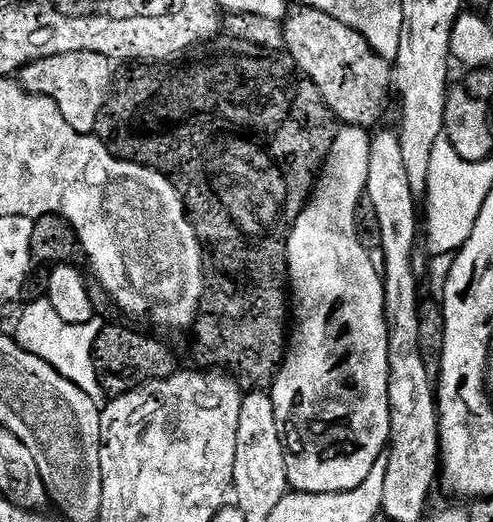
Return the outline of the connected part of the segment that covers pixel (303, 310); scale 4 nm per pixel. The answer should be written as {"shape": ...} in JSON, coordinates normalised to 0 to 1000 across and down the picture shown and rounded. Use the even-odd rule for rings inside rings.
{"shape":[[[696,239],[694,245],[686,249],[675,266],[675,282],[667,289],[667,297],[655,307],[655,320],[647,326],[647,335],[639,351],[639,360],[631,366],[631,381],[625,385],[621,397],[611,404],[611,412],[600,420],[598,429],[590,435],[590,444],[582,448],[582,534],[586,540],[586,569],[594,579],[594,628],[586,638],[586,659],[582,665],[580,678],[574,688],[574,701],[566,707],[566,716],[558,722],[558,734],[550,739],[546,751],[550,762],[554,764],[554,787],[562,795],[562,826],[570,833],[574,843],[574,858],[578,862],[578,887],[582,889],[582,925],[584,931],[596,943],[602,944],[690,944],[692,941],[708,941],[710,937],[722,937],[732,933],[732,925],[740,925],[740,910],[748,910],[748,902],[757,902],[757,887],[765,887],[773,875],[769,868],[761,868],[767,860],[773,864],[787,858],[787,830],[791,826],[791,764],[789,764],[789,684],[785,680],[785,653],[787,653],[787,632],[789,621],[783,607],[783,557],[779,554],[779,533],[773,529],[771,517],[765,513],[761,517],[761,508],[753,502],[755,487],[742,473],[728,462],[728,452],[720,441],[720,406],[728,395],[730,385],[738,383],[744,366],[744,345],[748,343],[748,297],[751,297],[751,278],[753,278],[755,257],[742,247],[732,247],[724,239]],[[694,860],[746,860],[753,868],[688,868]]]}

